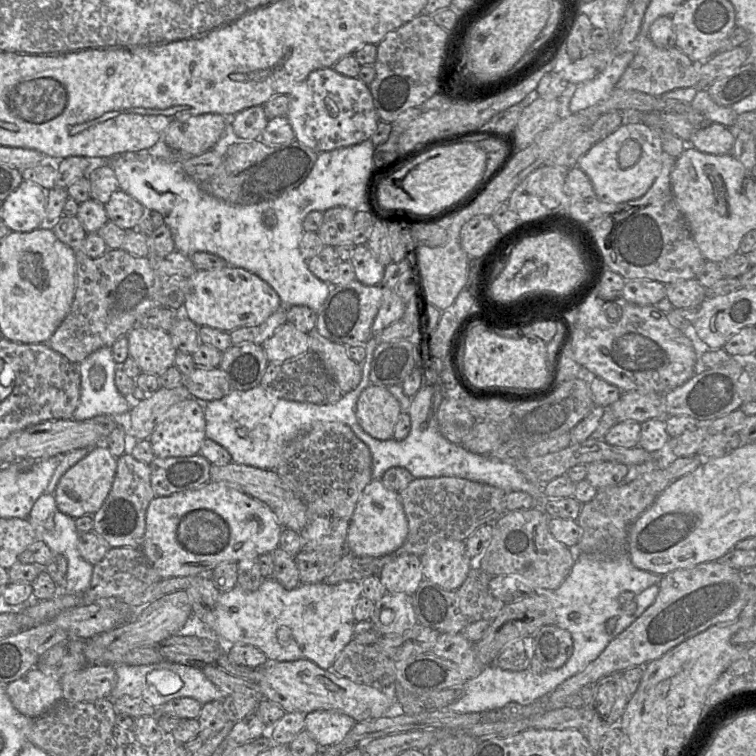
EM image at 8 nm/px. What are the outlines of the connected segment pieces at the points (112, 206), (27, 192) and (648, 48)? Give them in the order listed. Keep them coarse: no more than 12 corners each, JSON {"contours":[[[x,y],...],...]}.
{"contours":[[[115,191],[104,204],[109,222],[134,230],[148,212],[135,198]],[[23,181],[2,201],[15,232],[43,227],[48,191]],[[636,38],[615,89],[662,96],[695,87],[703,62]]]}

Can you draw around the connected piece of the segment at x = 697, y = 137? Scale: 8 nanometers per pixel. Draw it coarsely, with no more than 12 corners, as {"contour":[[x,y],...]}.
{"contour":[[721,124],[699,129],[688,146],[713,155],[730,154],[734,134]]}

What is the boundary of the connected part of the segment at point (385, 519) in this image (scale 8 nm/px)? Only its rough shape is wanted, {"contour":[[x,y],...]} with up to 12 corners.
{"contour":[[372,480],[351,518],[347,547],[381,557],[406,541],[399,493]]}

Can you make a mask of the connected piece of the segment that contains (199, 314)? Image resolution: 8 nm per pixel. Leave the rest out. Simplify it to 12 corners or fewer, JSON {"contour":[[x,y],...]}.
{"contour":[[240,267],[199,269],[182,314],[226,332],[264,322],[276,291]]}

